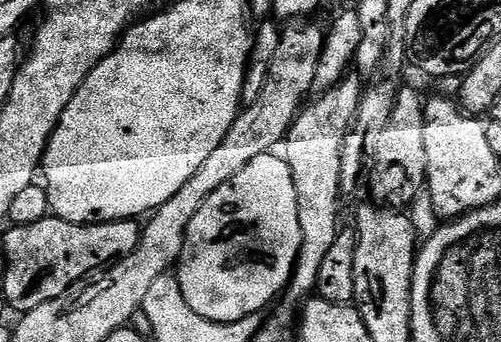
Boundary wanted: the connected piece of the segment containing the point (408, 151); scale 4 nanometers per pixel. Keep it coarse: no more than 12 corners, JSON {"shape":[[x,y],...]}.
{"shape":[[398,88],[379,138],[372,200],[426,188],[425,103]]}

